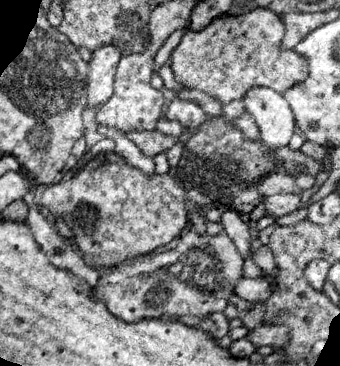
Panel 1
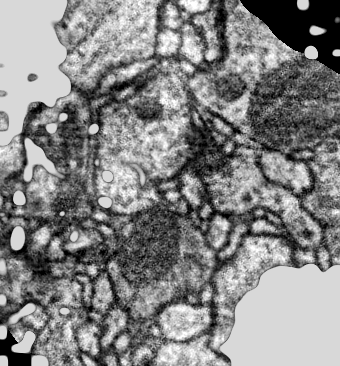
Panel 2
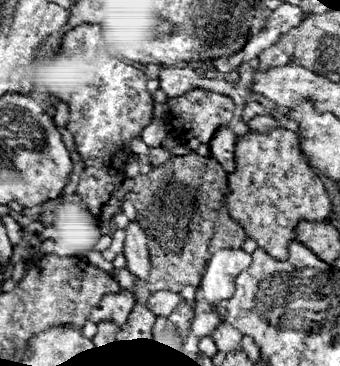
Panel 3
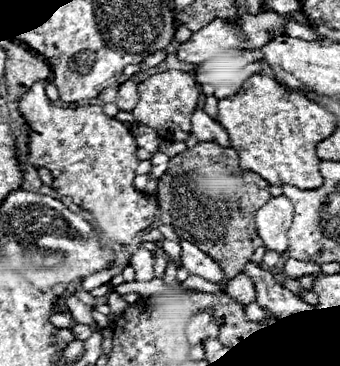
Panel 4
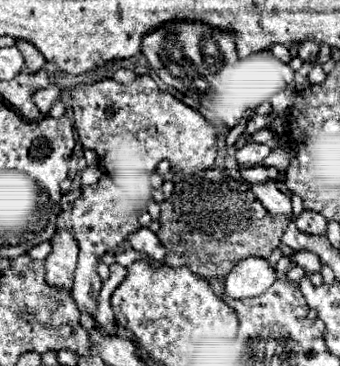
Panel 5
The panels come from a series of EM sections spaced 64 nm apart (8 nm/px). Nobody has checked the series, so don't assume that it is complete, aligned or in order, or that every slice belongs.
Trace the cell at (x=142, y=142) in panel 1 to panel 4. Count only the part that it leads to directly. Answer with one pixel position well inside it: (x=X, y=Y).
(x=148, y=140)

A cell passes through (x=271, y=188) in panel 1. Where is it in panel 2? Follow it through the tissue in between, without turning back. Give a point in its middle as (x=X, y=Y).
(x=117, y=320)

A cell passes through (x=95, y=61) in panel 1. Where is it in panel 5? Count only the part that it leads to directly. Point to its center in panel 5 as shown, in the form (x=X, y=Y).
(x=60, y=264)

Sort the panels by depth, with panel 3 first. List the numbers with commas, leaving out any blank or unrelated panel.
3, 4, 5, 2, 1

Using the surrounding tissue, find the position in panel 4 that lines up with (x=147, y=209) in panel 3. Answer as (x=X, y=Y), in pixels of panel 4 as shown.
(x=176, y=216)

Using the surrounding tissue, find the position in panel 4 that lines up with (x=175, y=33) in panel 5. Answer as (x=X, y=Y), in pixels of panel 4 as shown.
(x=20, y=229)

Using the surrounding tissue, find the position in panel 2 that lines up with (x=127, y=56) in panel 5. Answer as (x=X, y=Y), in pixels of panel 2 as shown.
(x=100, y=82)

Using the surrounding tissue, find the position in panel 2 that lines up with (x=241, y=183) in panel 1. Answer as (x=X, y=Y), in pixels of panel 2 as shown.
(x=137, y=270)

